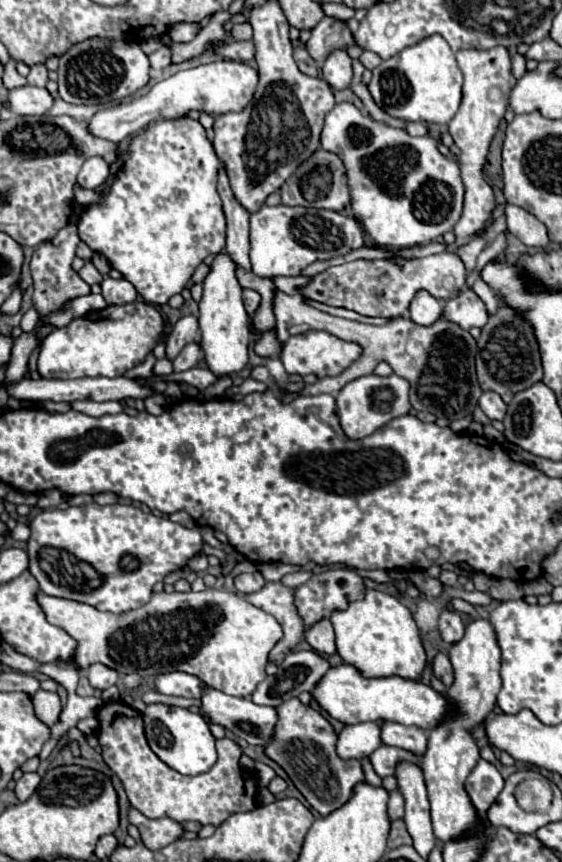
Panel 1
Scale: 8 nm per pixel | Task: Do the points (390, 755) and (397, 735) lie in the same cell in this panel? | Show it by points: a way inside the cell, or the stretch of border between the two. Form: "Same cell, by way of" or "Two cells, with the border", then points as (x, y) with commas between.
Two cells, with the border (383, 743), (388, 746), (403, 748), (404, 750), (407, 750), (408, 752), (414, 754), (414, 756), (419, 756), (421, 759)

